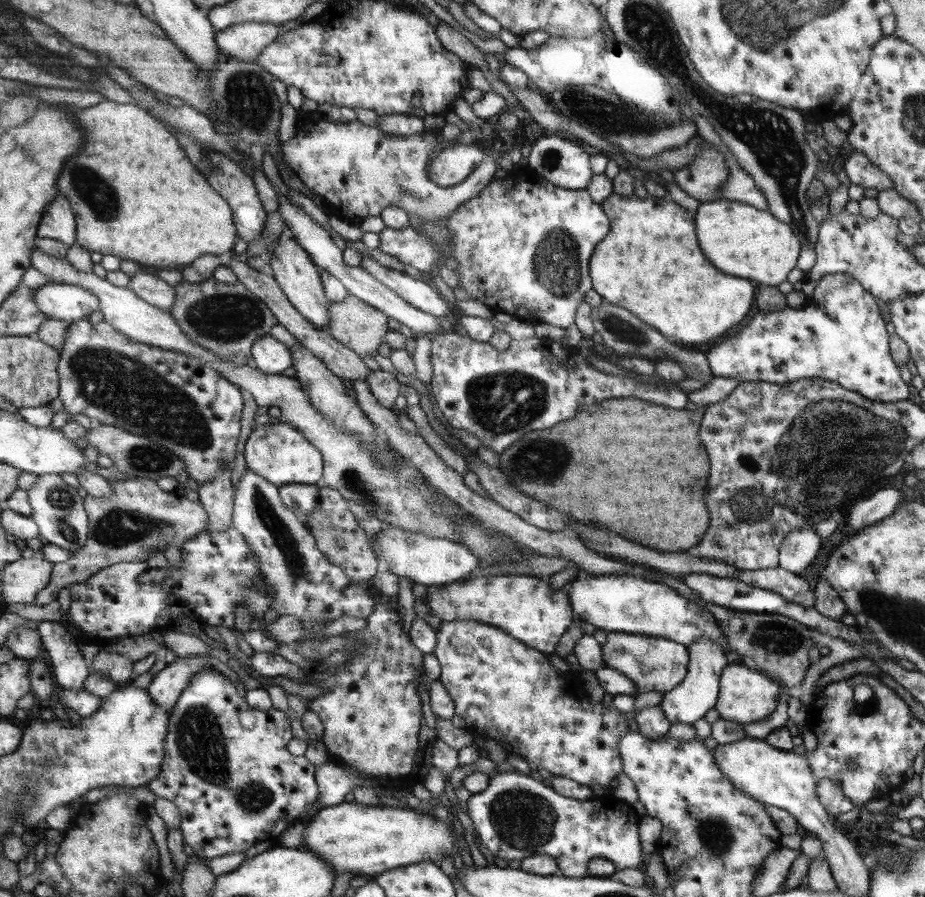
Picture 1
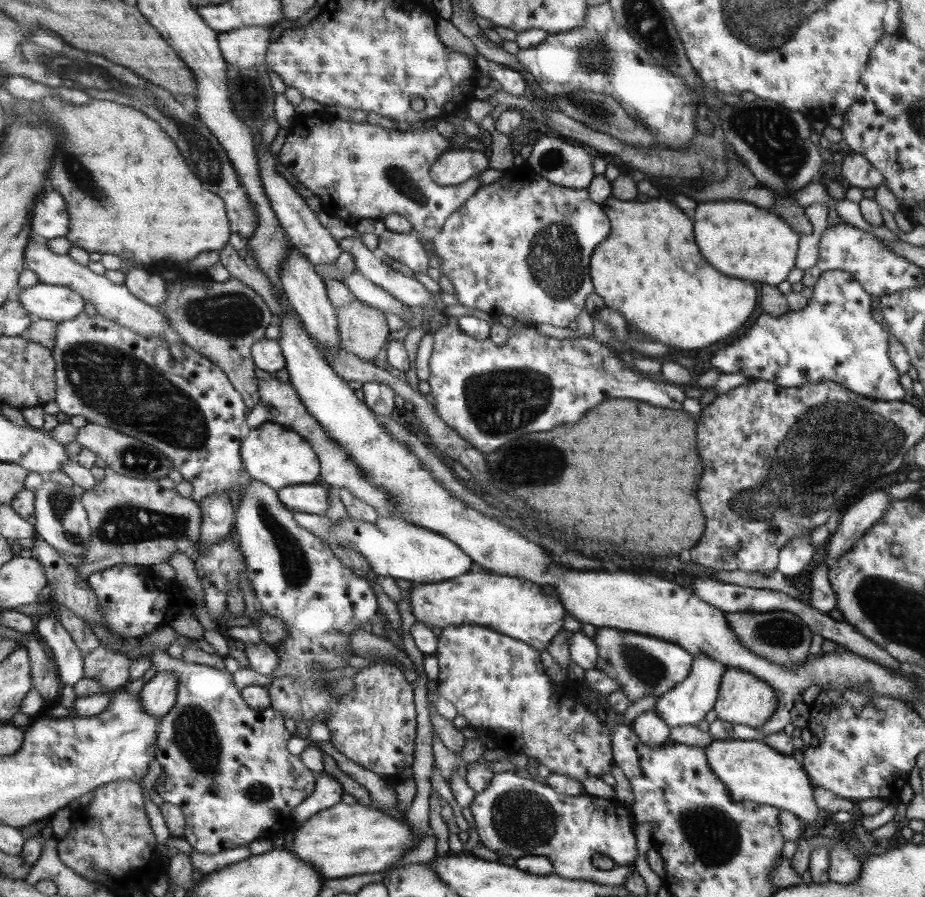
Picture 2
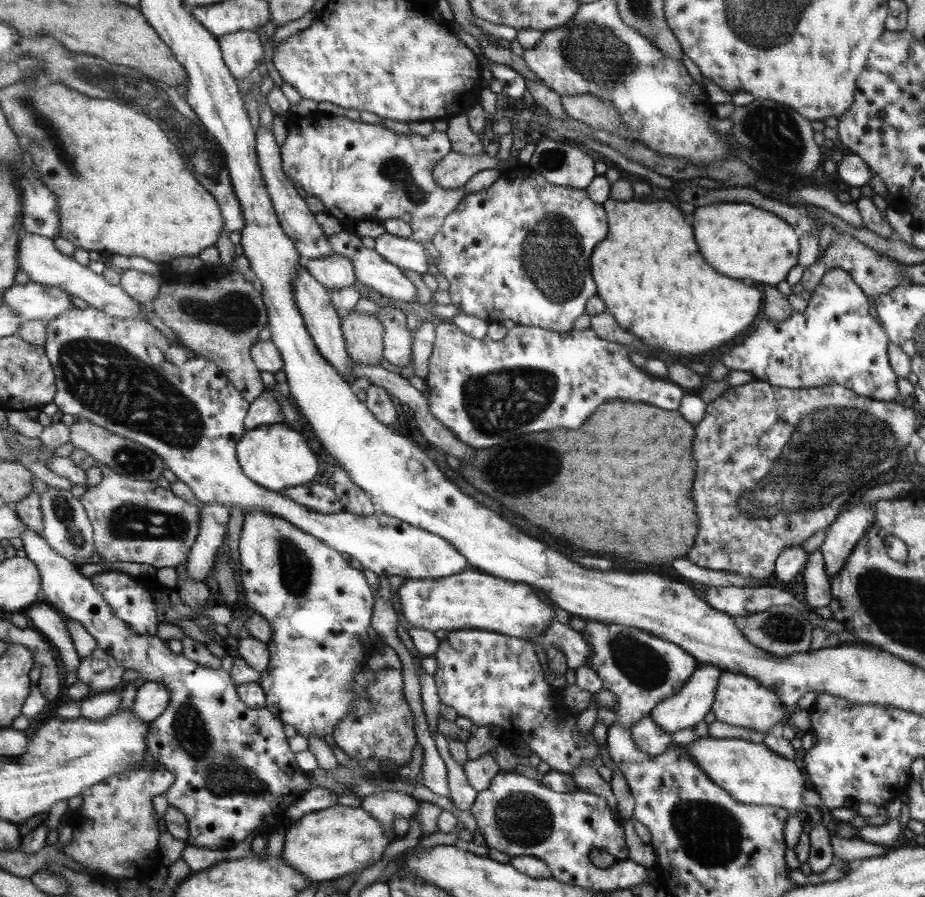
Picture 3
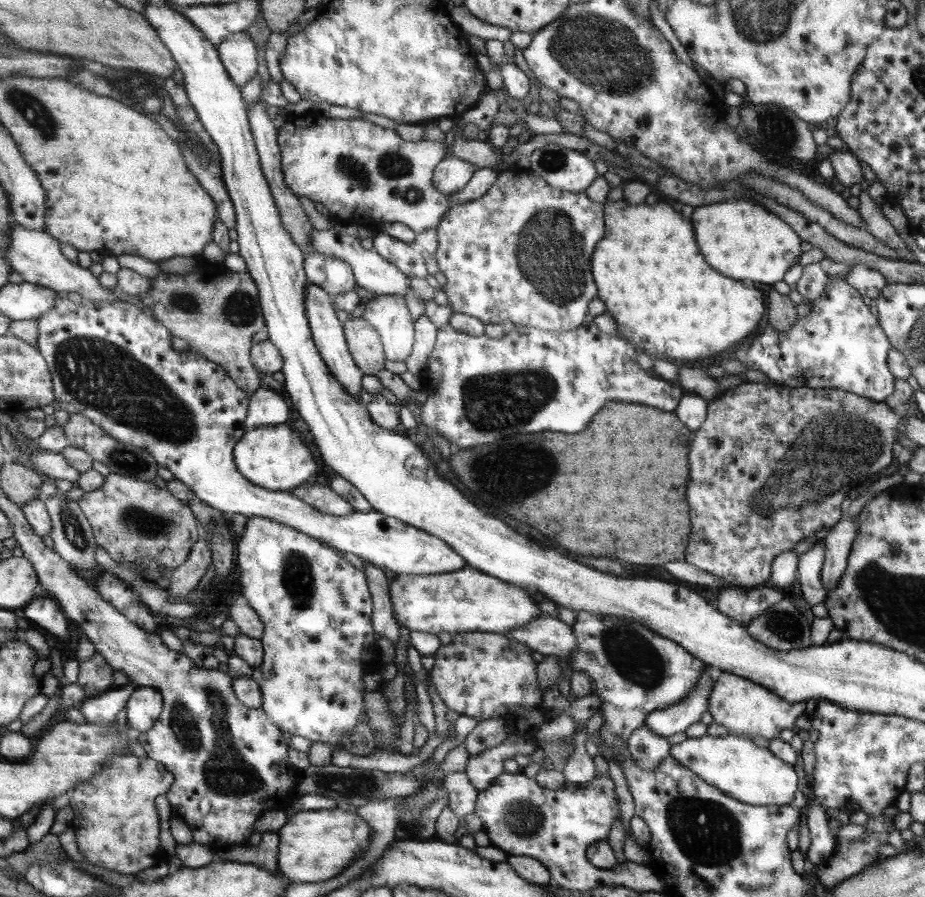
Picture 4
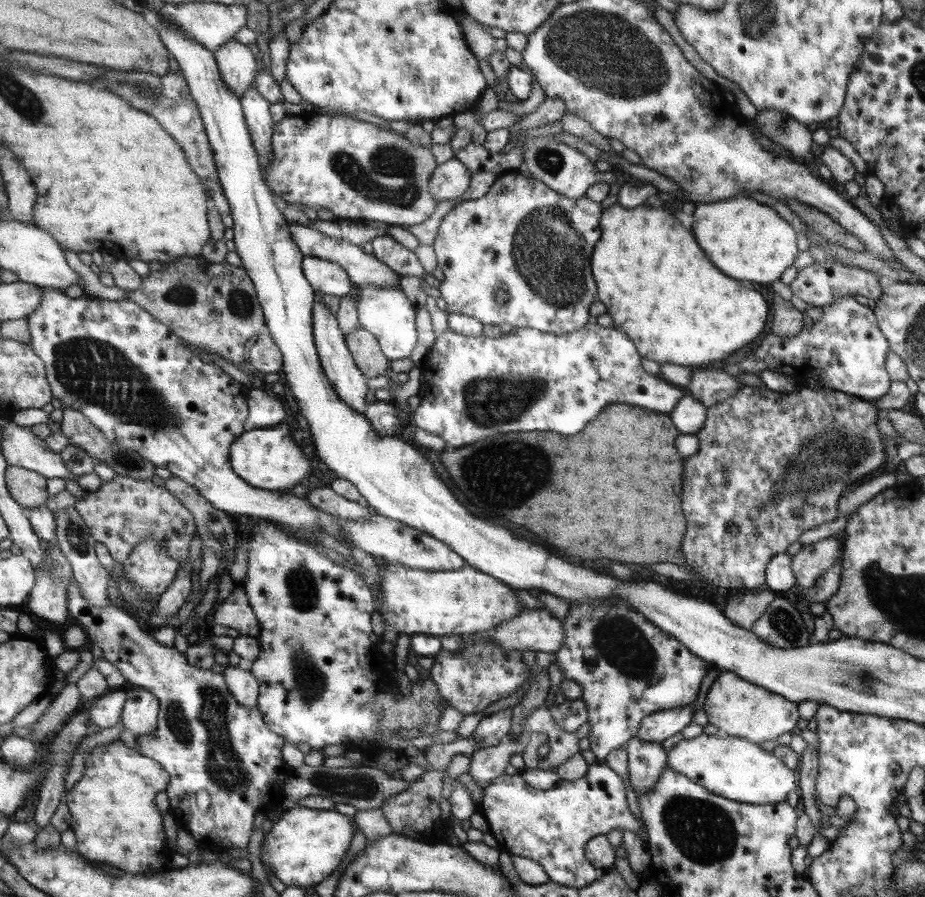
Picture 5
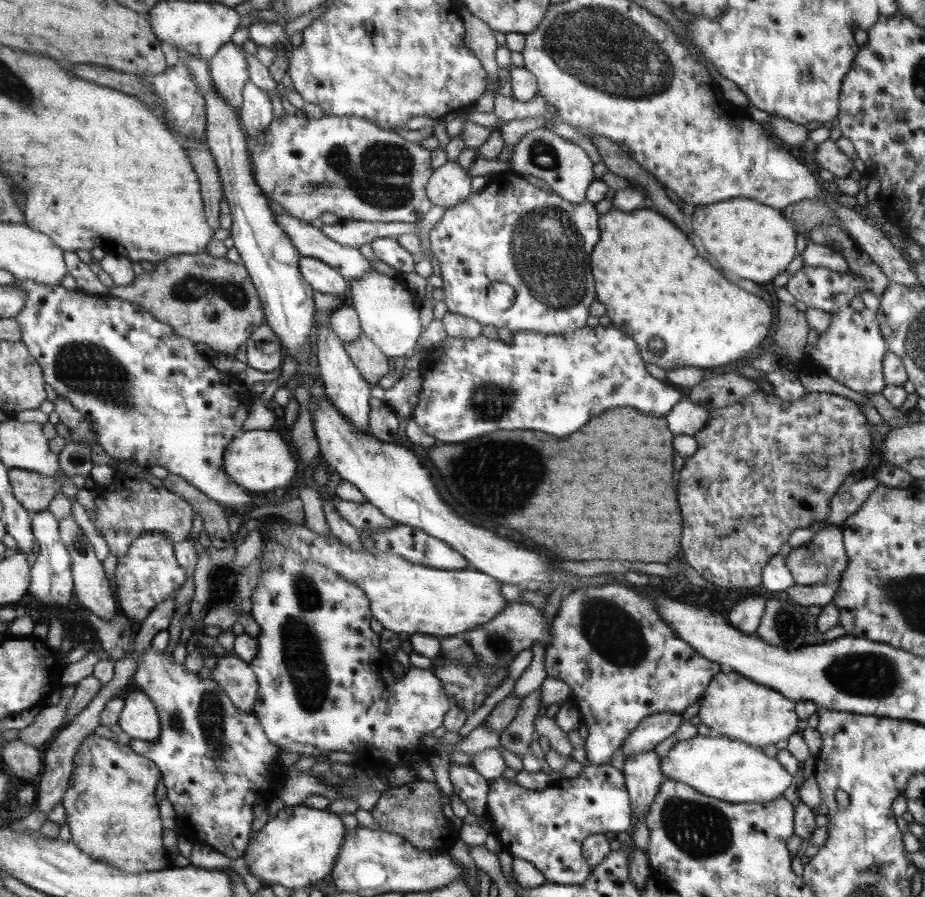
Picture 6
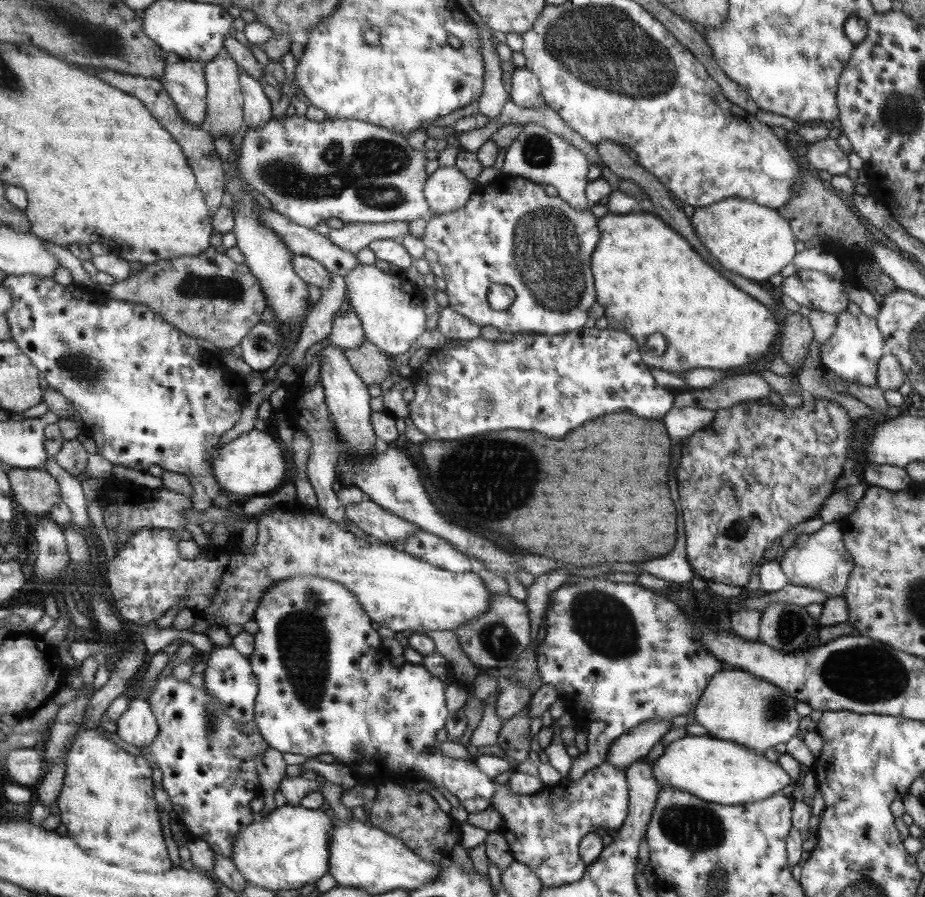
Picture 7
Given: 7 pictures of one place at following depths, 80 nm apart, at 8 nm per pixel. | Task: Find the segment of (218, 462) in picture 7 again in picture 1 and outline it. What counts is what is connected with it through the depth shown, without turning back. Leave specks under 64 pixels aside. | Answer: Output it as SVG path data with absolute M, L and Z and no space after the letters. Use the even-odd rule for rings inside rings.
M271 421L263 425L255 424L242 449L248 470L253 474L281 485L317 485L321 478L321 453L295 428L282 421Z

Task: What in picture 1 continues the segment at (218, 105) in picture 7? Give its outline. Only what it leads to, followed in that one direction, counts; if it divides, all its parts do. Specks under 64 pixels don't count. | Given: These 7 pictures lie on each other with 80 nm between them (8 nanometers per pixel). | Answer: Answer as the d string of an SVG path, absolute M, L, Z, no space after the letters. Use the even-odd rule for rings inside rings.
M242 22L215 34L216 46L225 55L241 62L255 62L271 41L281 34L279 25L259 22Z

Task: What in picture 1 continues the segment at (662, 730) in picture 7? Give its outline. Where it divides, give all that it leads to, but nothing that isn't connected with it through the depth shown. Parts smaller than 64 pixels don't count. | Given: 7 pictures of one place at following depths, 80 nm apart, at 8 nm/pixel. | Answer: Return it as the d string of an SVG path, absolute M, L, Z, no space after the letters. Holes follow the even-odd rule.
M700 638L699 641L691 643L687 649L687 676L675 689L663 693L663 698L658 704L659 709L663 710L665 719L670 724L677 723L684 728L690 728L695 721L703 719L708 710L715 707L719 678L724 666L728 664L721 647L715 645L713 641L709 641L708 638Z

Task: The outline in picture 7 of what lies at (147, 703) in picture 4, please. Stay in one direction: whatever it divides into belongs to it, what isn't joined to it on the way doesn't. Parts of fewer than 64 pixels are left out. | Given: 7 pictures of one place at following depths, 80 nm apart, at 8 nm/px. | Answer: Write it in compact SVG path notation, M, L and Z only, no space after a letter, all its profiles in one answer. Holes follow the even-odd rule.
M143 697L130 700L125 715L117 724L118 736L127 744L137 748L149 746L159 732L152 708L145 703Z

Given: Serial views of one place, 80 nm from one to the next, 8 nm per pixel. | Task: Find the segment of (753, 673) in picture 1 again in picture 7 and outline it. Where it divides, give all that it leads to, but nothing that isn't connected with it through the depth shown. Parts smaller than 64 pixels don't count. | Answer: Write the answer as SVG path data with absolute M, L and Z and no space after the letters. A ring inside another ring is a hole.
M727 668L712 677L704 689L704 694L701 694L699 704L692 712L695 723L704 728L709 737L735 742L755 754L763 755L767 748L773 748L775 744L785 744L791 736L797 734L800 715L797 714L795 707L796 700L772 683L765 682L749 672Z

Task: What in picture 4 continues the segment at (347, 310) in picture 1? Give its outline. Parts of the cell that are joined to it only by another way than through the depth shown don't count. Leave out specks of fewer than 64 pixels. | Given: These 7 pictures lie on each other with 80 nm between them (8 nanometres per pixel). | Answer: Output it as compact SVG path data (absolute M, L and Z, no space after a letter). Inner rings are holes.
M351 318L344 322L344 337L352 359L365 374L375 375L383 370L383 352L380 335L364 318Z

